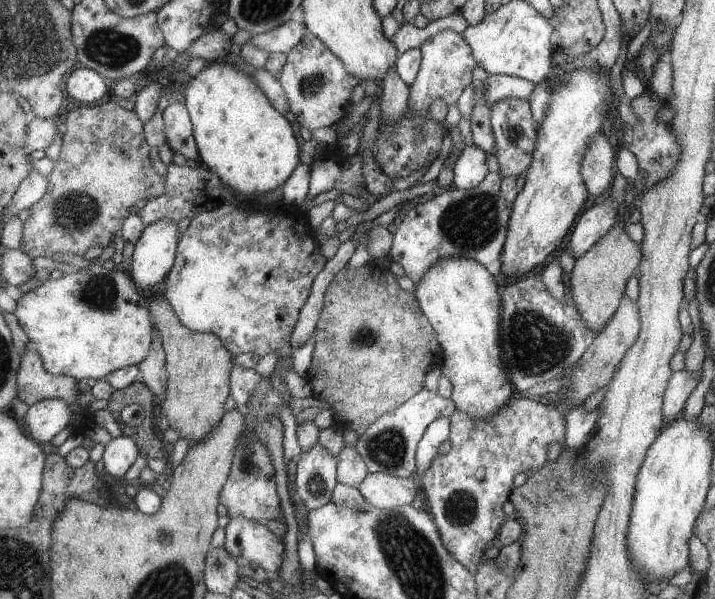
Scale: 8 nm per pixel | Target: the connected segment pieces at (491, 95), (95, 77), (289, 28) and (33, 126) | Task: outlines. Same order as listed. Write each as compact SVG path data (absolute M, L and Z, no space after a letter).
M503 74L490 75L485 82L483 102L487 108L493 108L501 100L528 99L535 86L529 80Z
M79 66L69 72L68 80L65 80L65 92L71 100L91 104L107 92L107 86L99 73Z
M299 18L289 20L287 24L281 24L279 28L272 31L251 36L247 41L253 44L253 48L263 50L265 54L282 53L285 55L301 38L305 32L304 25Z
M60 115L55 118L41 120L41 118L31 118L29 124L25 126L25 148L30 153L45 151L53 142L53 138L63 133L63 121Z

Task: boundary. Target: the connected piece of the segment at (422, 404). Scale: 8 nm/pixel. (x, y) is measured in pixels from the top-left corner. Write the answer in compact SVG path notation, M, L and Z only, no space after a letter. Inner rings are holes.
M422 388L399 407L375 419L363 434L356 438L354 449L363 459L369 473L383 473L401 478L411 477L416 468L416 448L425 430L437 417L448 417L455 410L456 407L450 398Z

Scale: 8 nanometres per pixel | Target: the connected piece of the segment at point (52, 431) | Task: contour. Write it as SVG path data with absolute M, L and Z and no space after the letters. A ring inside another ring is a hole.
M43 399L28 406L23 420L29 436L49 447L49 441L65 426L72 424L76 412L61 399Z

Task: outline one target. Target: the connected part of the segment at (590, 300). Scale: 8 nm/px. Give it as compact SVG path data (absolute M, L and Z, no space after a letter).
M625 217L623 221L617 219L610 230L607 230L585 254L581 254L581 256L575 260L575 265L569 276L569 292L571 292L571 298L575 306L572 313L581 319L583 326L592 334L603 331L605 325L615 314L617 302L619 302L619 298L623 298L625 282L627 282L627 278L631 276L631 272L637 268L637 264L640 264L639 258L643 258L643 254L640 252L640 244L634 242L626 234L623 224L624 220Z

